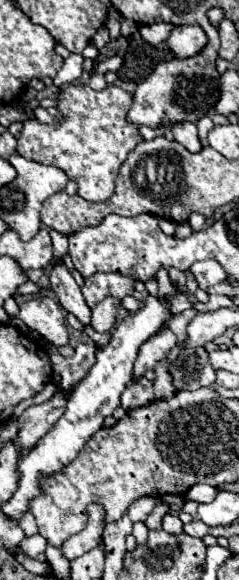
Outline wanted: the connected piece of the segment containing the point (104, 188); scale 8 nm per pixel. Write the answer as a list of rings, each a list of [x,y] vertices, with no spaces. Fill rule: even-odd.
[[[67,84],[57,94],[57,108],[63,114],[61,124],[39,124],[37,120],[25,120],[23,130],[17,136],[17,154],[35,160],[41,164],[51,164],[55,168],[61,168],[71,180],[77,182],[79,190],[77,194],[91,202],[105,202],[113,188],[115,188],[115,176],[119,172],[119,166],[127,158],[127,154],[143,142],[143,136],[139,134],[139,128],[131,122],[127,122],[127,112],[133,104],[133,94],[129,94],[123,88],[107,86],[105,90],[93,90],[83,84]]]

